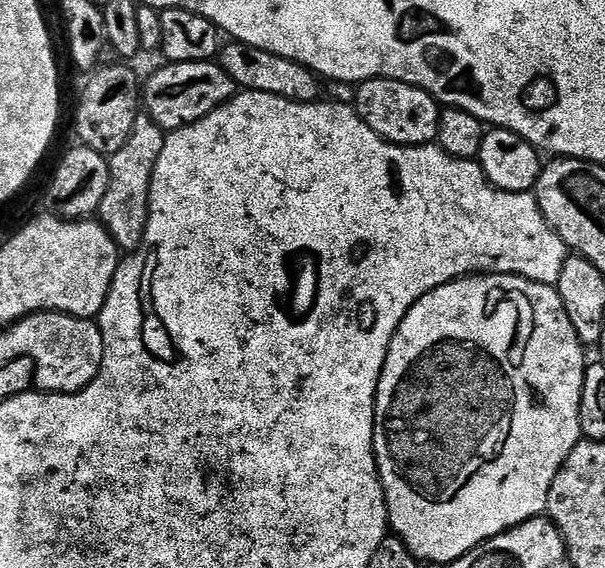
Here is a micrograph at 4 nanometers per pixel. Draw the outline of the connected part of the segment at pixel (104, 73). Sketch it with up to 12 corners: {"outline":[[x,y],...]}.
{"outline":[[99,65],[78,98],[77,141],[120,152],[140,113],[133,65]]}

